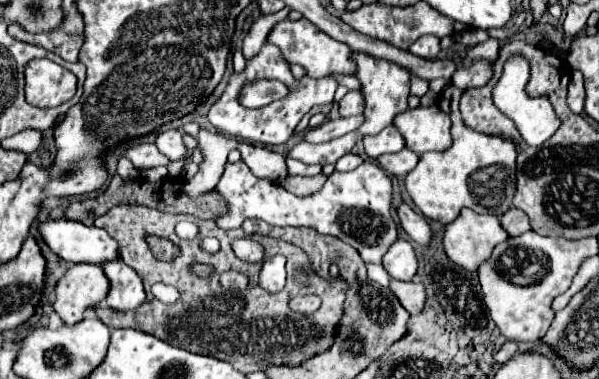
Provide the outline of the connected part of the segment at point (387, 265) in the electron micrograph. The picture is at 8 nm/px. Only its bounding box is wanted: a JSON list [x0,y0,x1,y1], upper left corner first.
[382,239,418,281]

